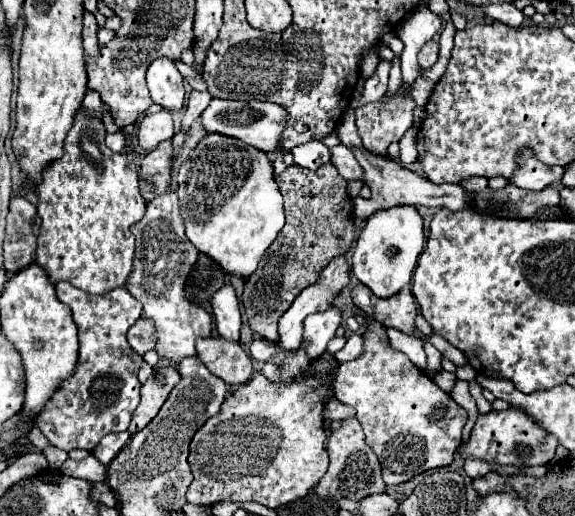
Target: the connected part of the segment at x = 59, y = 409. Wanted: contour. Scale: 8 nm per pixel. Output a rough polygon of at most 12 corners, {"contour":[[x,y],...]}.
{"contour":[[57,282],[79,328],[77,372],[35,426],[63,452],[127,430],[143,356],[125,286]]}

